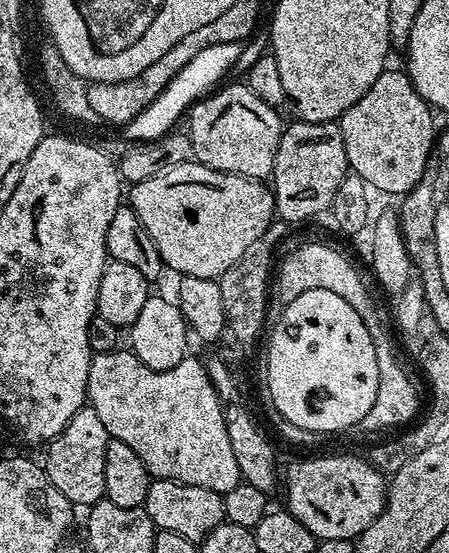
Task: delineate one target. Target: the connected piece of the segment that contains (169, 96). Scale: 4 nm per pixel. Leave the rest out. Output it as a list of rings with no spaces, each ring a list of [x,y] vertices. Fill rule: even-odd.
[[[219,42],[215,46],[199,50],[199,54],[195,54],[195,58],[191,58],[191,62],[187,62],[187,66],[183,66],[183,70],[175,74],[175,78],[171,78],[171,86],[167,86],[167,90],[163,90],[163,94],[159,94],[159,98],[155,98],[155,102],[151,102],[151,106],[143,110],[143,114],[135,114],[135,118],[124,125],[126,141],[158,140],[160,136],[174,131],[178,127],[177,119],[180,116],[182,119],[197,101],[205,99],[226,79],[224,76],[240,62],[241,50],[242,45],[235,42]]]

